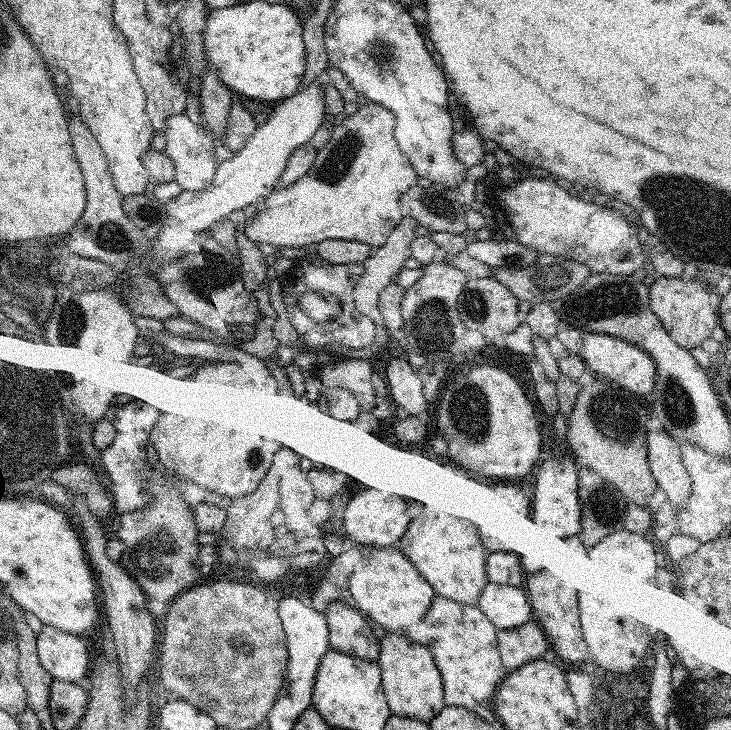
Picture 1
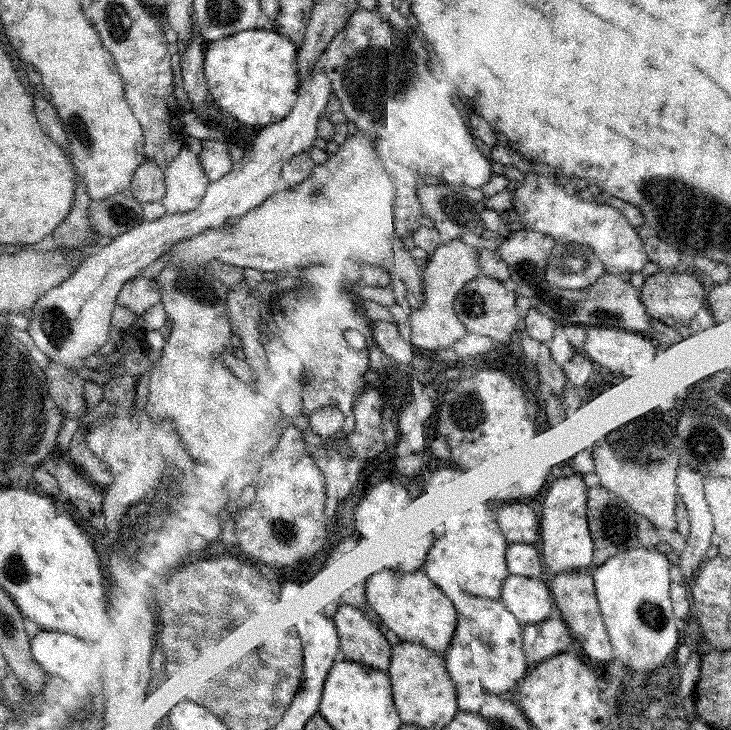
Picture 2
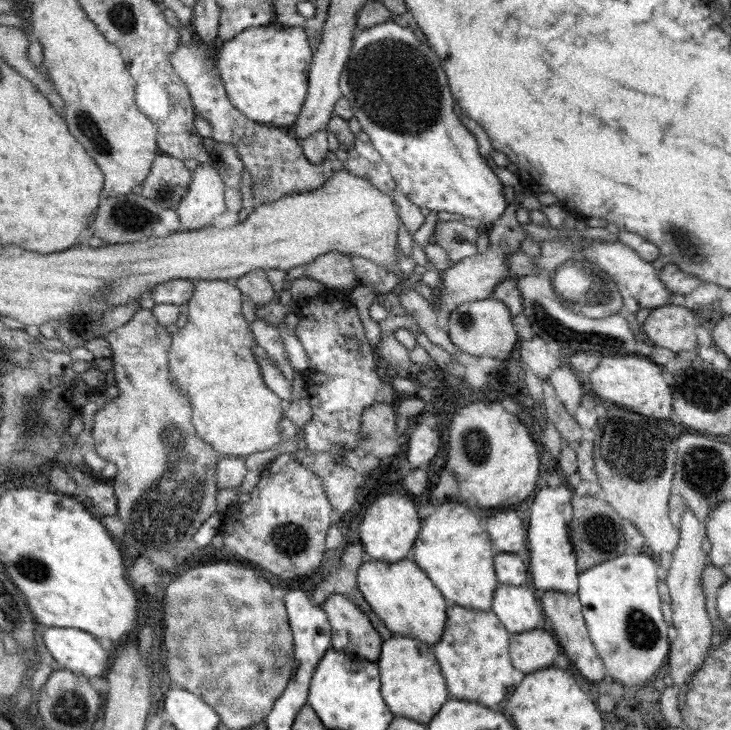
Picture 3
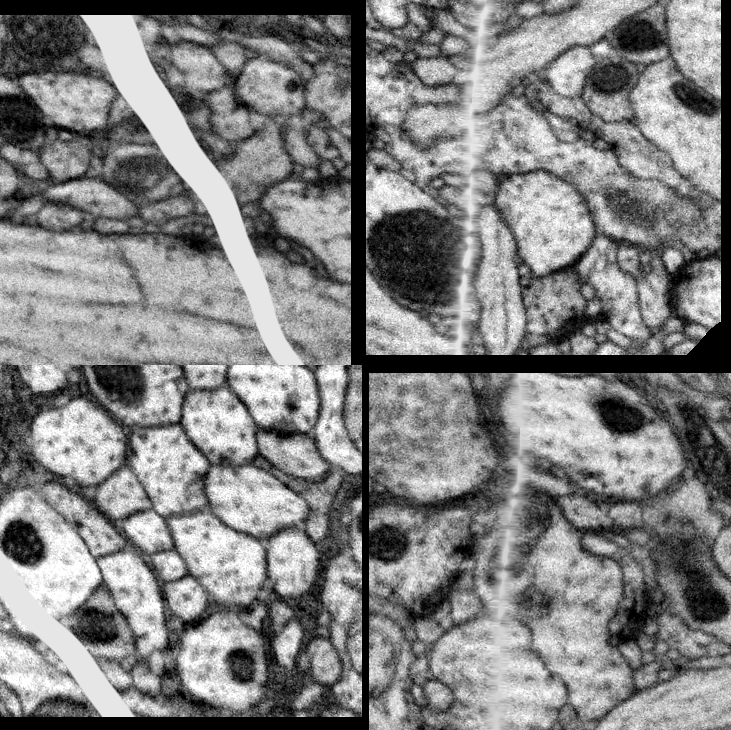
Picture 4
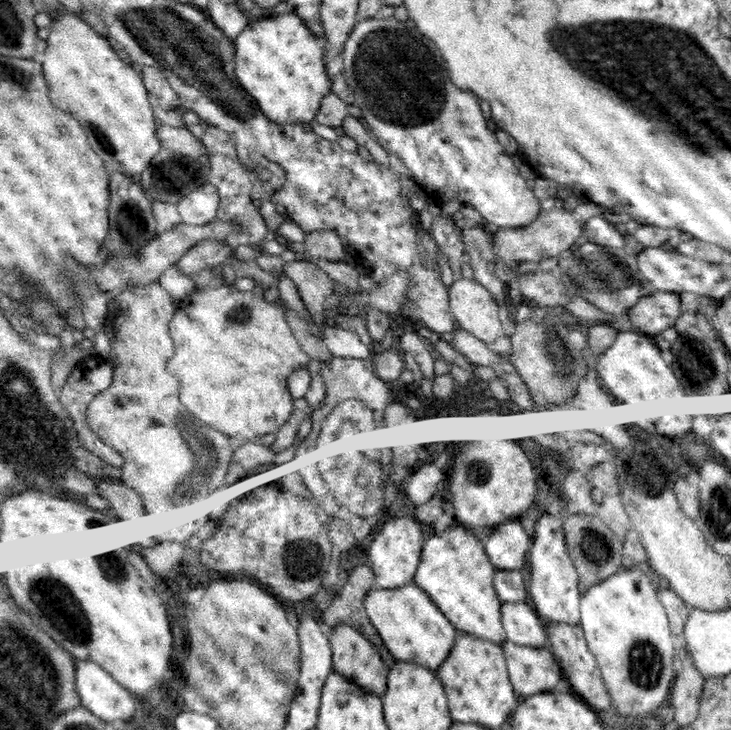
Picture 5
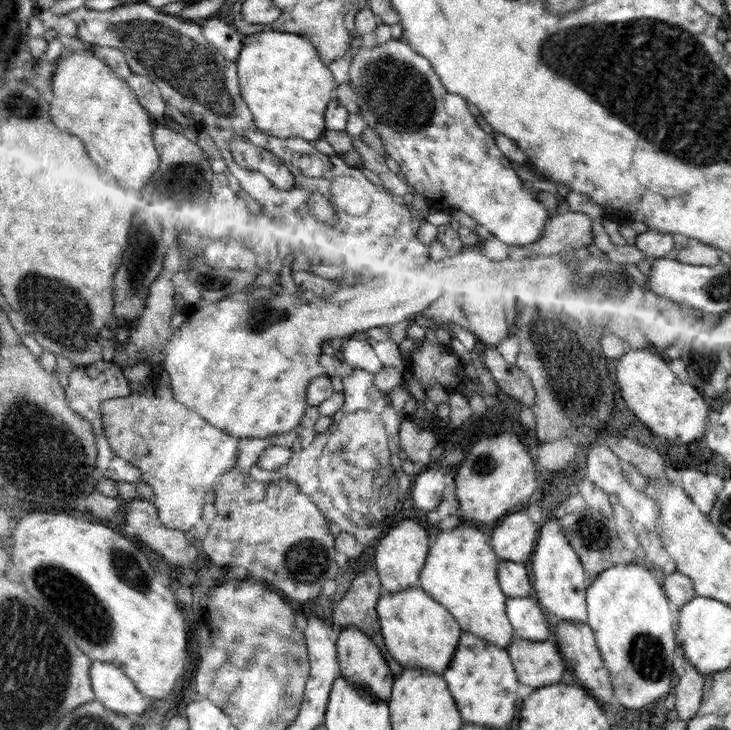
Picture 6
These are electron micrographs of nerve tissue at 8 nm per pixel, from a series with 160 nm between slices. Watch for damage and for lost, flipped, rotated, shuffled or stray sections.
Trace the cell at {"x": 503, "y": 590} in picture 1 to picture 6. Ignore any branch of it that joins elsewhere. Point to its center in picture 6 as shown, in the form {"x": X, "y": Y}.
{"x": 528, "y": 623}

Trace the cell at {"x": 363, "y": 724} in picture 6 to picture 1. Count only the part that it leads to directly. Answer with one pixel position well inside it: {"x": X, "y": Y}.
{"x": 349, "y": 693}

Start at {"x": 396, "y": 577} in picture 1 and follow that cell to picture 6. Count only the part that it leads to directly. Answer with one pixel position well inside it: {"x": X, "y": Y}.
{"x": 419, "y": 633}

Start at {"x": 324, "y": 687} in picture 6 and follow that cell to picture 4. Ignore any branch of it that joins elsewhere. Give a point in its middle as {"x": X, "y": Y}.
{"x": 331, "y": 444}

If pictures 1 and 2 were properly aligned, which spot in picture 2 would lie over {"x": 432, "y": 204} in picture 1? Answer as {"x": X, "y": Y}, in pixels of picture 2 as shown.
{"x": 433, "y": 196}

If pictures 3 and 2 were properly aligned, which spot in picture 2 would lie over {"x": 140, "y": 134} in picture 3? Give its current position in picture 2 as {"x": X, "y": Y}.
{"x": 128, "y": 139}

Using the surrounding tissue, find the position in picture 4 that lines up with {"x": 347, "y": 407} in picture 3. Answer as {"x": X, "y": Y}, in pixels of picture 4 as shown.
{"x": 380, "y": 693}

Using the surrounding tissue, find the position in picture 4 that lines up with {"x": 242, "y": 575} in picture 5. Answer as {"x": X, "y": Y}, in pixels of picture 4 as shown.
{"x": 437, "y": 505}

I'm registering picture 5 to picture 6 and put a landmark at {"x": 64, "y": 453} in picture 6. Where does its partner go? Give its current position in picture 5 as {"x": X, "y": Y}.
{"x": 55, "y": 443}

